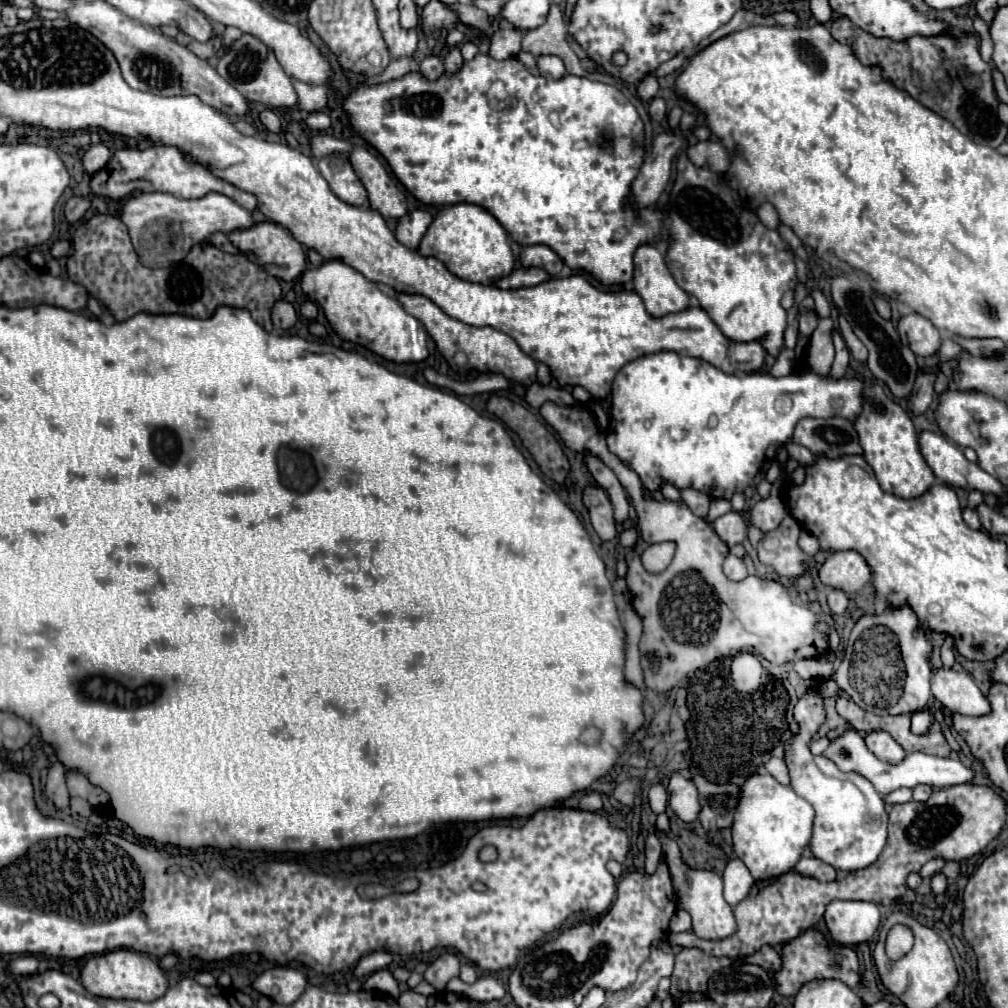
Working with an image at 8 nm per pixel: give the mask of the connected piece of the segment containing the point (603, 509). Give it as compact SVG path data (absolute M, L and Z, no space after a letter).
M597 486L585 488L583 502L589 508L591 524L595 532L601 536L601 540L613 540L615 538L615 516L613 516L613 504L607 492Z

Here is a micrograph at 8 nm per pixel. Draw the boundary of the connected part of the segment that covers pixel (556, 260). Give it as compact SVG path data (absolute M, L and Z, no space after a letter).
M527 246L521 250L519 260L525 268L543 268L549 276L559 276L559 272L563 270L563 260L547 246Z

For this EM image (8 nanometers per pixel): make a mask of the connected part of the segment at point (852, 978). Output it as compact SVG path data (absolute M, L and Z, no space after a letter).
M811 928L803 932L799 938L783 944L783 968L775 974L775 986L779 994L795 996L803 984L819 978L837 978L855 990L861 984L861 970L859 970L859 958L849 946L841 946L835 942L831 944L821 932Z

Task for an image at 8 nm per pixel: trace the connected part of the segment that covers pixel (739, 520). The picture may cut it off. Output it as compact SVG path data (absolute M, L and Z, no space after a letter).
M727 512L711 522L711 528L729 548L743 542L743 538L747 536L747 526L749 526L747 518L737 512Z

